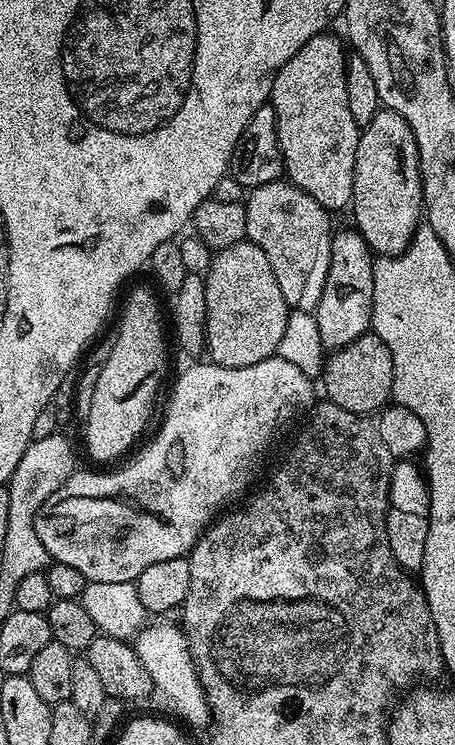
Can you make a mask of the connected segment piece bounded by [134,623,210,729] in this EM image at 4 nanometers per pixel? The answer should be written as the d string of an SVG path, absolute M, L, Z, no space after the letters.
M152 624L140 629L134 638L134 647L138 658L142 658L142 666L150 674L157 693L161 692L166 699L193 724L196 728L207 729L210 724L208 699L204 696L204 687L196 673L196 664L192 661L188 639L184 637L183 627L172 624Z

